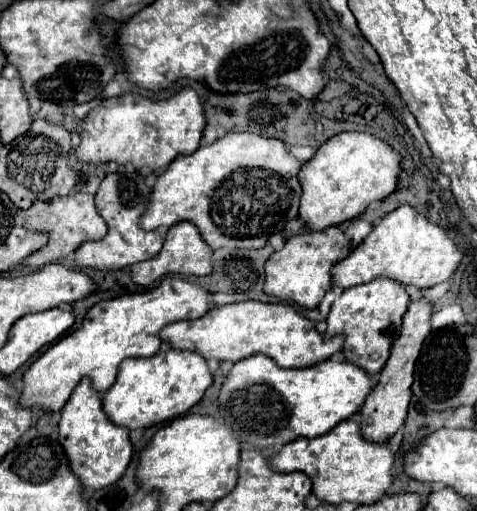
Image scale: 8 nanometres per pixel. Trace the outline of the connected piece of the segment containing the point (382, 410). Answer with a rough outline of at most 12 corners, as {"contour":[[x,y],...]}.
{"contour":[[410,303],[360,407],[360,433],[384,443],[404,425],[432,305]]}

